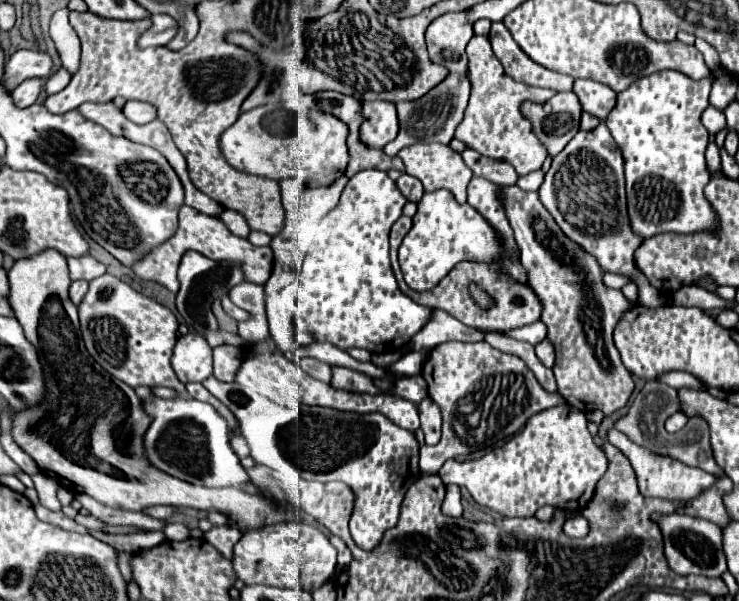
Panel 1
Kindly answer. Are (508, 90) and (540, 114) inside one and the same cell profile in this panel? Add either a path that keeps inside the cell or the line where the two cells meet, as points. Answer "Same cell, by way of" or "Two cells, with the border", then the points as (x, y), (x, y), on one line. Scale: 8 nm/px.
Two cells, with the border (549, 155), (546, 146), (533, 132), (531, 119), (528, 119), (521, 112), (521, 106), (525, 102), (543, 105), (555, 95), (555, 92)

